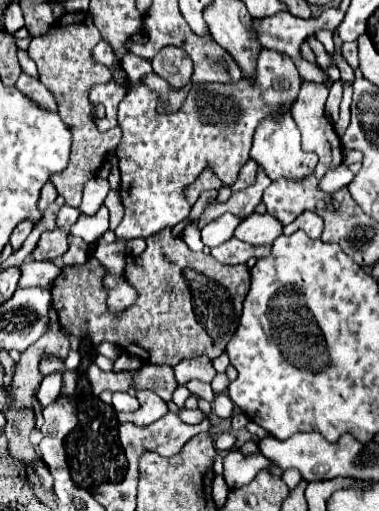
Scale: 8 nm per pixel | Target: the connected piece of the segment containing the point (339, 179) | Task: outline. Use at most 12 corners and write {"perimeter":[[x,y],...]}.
{"perimeter":[[344,165],[324,173],[320,179],[322,191],[346,187],[354,179]]}

